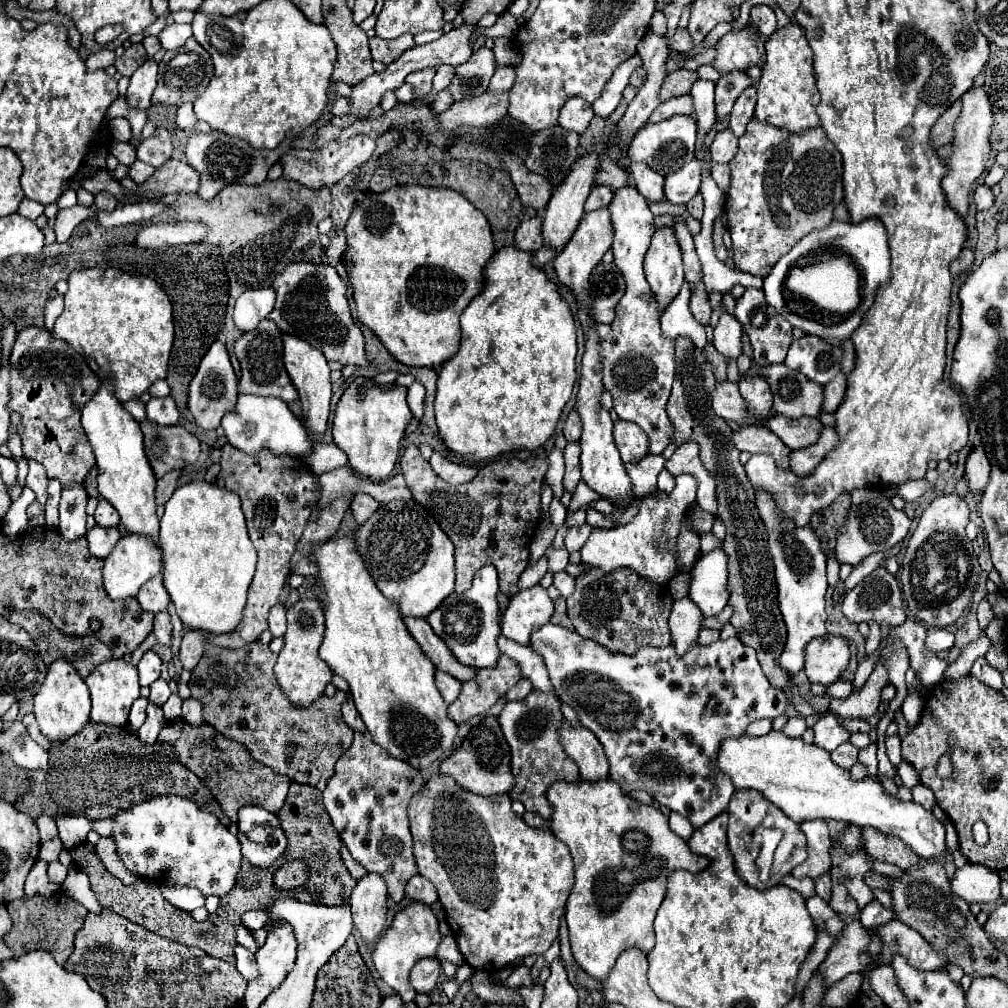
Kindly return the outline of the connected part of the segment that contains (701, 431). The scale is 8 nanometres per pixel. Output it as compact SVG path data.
M675 338L675 356L677 356L677 372L673 382L673 392L667 402L667 416L675 426L677 444L685 440L693 440L701 448L701 460L715 476L717 482L717 500L719 500L719 516L727 526L727 536L723 542L723 550L729 556L729 588L733 606L731 624L739 636L739 640L757 652L757 660L761 664L763 674L769 678L773 686L787 688L791 678L785 670L779 670L775 658L783 652L787 630L783 616L777 606L777 582L775 570L771 562L771 554L767 550L767 530L755 506L755 488L751 486L743 466L739 464L739 450L731 446L731 428L723 418L719 418L711 410L709 392L715 386L715 376L711 366L707 366L705 354L697 348L689 338Z

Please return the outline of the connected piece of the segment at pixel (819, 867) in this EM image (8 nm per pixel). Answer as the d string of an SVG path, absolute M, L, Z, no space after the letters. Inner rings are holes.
M811 820L803 822L801 830L807 836L807 848L809 856L803 864L799 864L791 874L795 878L805 878L809 876L811 880L819 878L819 874L827 874L831 870L831 856L829 856L829 846L831 846L831 836L827 830L827 822L823 820Z

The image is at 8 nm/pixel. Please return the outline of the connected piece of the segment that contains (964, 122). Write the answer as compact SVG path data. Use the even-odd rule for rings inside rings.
M985 86L967 90L961 96L961 102L963 102L963 112L961 112L961 118L959 118L959 122L955 126L955 138L953 138L953 146L955 148L953 148L951 158L947 160L951 170L943 178L941 184L943 184L943 190L945 190L945 196L947 196L949 204L961 216L967 216L971 186L983 174L983 170L987 166L987 160L989 160L989 152L991 152L991 148L989 148L989 134L991 134L991 128L993 128L993 112L991 112L991 102L989 102Z

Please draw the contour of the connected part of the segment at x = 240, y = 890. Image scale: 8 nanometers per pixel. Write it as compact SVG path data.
M83 842L75 848L69 848L69 854L73 858L73 864L79 866L79 870L83 870L89 876L91 890L95 892L95 896L103 908L109 908L115 914L119 914L135 924L141 924L145 930L155 932L163 938L169 938L183 946L197 946L203 952L207 952L209 956L221 958L229 964L235 964L235 946L237 946L235 930L237 930L237 926L241 926L241 916L247 910L269 910L271 904L275 902L275 898L279 898L279 894L281 894L273 884L273 874L277 870L277 864L273 864L269 868L255 868L253 864L243 860L235 888L229 894L221 896L221 906L217 908L217 912L209 914L209 918L205 922L197 922L197 920L193 920L193 916L189 912L175 910L175 906L171 906L163 898L161 888L157 884L133 882L133 884L125 886L119 878L115 878L113 874L109 874L105 870L103 862L99 860L99 856L93 850L93 844Z

